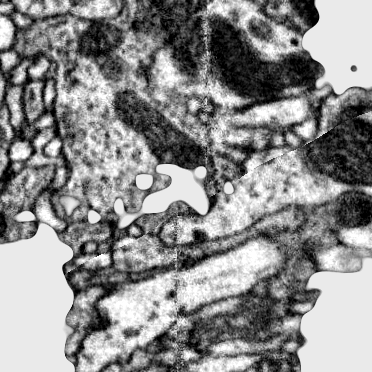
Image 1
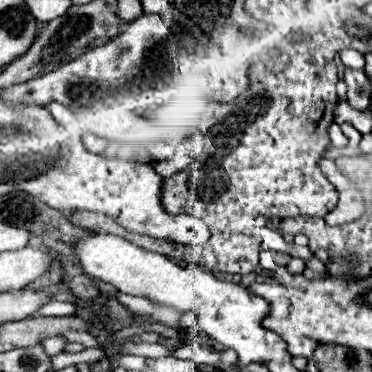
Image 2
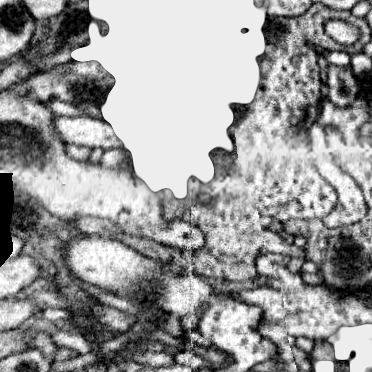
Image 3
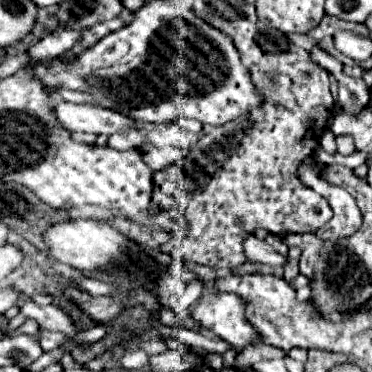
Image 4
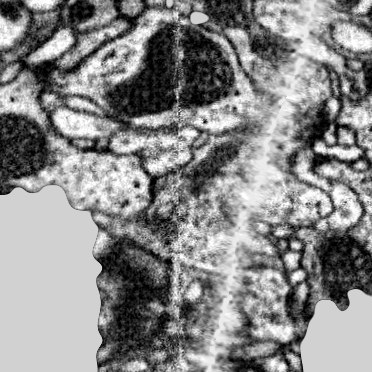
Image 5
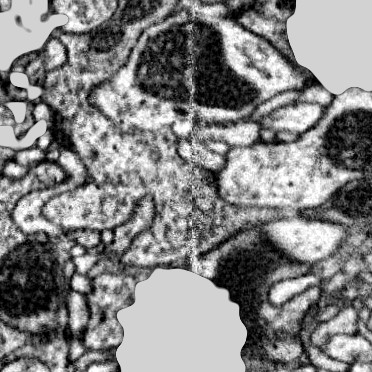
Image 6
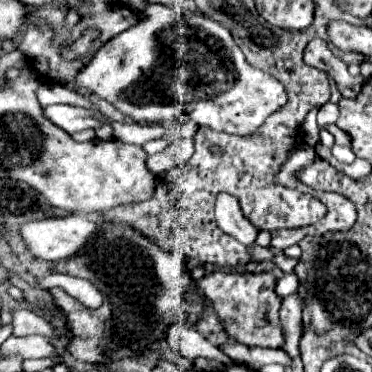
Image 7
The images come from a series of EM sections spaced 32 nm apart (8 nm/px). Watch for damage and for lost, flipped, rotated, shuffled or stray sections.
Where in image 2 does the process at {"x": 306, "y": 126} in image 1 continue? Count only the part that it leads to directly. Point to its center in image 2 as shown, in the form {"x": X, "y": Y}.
{"x": 91, "y": 143}

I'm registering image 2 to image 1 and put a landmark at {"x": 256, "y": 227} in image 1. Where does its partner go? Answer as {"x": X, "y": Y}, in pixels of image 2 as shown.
{"x": 114, "y": 227}

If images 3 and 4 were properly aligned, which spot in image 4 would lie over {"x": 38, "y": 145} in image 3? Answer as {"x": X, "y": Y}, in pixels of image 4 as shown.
{"x": 43, "y": 131}

